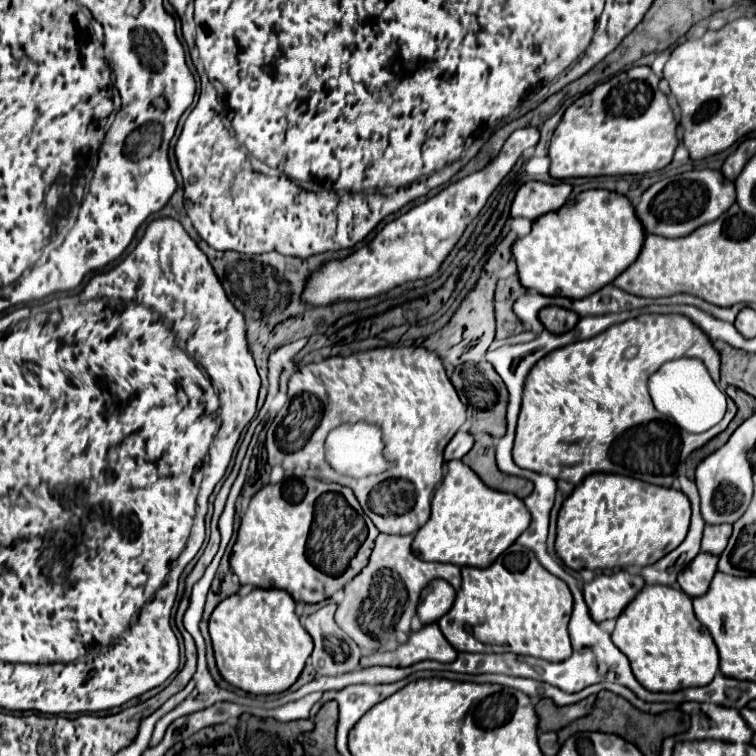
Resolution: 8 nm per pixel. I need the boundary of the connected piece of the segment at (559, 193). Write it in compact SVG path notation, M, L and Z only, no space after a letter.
M525 182L511 204L511 216L523 216L537 220L547 212L561 208L571 194L571 186L565 182L545 184L545 182Z

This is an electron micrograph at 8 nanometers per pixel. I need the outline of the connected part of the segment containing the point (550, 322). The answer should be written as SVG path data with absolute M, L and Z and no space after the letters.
M547 306L539 312L539 320L551 334L565 334L571 328L575 328L575 324L579 322L579 316L559 306Z

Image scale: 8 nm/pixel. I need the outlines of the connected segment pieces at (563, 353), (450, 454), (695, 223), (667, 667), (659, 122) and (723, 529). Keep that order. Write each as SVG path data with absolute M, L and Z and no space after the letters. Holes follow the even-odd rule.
M641 314L633 320L615 324L589 340L579 340L547 354L539 364L535 364L535 368L531 368L525 380L513 446L513 462L519 468L549 474L555 480L567 480L575 486L595 472L621 474L657 486L671 486L679 476L679 464L683 464L693 450L701 448L713 436L723 432L735 416L735 410L729 408L725 418L715 428L703 434L685 432L683 436L681 428L669 416L663 416L655 410L647 392L649 376L657 372L661 364L683 356L703 360L711 378L719 378L719 352L713 348L707 334L699 332L699 328L695 328L695 324L691 324L691 320L685 316L675 314ZM629 346L639 348L639 354L633 360L623 358L623 350Z
M459 430L445 448L445 462L461 460L471 450L471 444L473 444L473 436L465 430Z
M691 170L673 178L663 178L653 186L649 186L641 194L641 200L635 206L635 214L645 234L657 234L663 238L681 238L697 230L699 226L717 220L733 202L735 202L735 184L723 180L721 172Z
M645 586L617 618L613 644L629 658L639 684L649 692L705 686L719 672L719 654L707 628L693 614L691 598L669 586Z
M649 66L625 70L575 100L563 114L551 144L551 178L647 174L665 168L677 148L677 122Z
M707 524L705 532L703 532L701 552L719 556L725 550L725 546L727 546L729 536L731 536L731 524L719 524L719 526L709 526Z

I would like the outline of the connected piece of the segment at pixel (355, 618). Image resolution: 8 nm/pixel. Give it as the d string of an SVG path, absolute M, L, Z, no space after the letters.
M379 534L369 564L345 586L345 598L335 612L335 622L363 652L387 652L407 642L421 590L431 580L443 578L455 590L461 586L459 566L419 560L411 552L411 540L413 536Z

